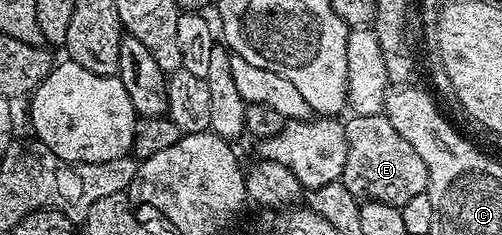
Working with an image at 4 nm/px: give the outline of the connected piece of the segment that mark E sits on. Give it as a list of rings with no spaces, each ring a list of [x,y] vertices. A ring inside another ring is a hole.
[[[349,115],[344,124],[346,134],[346,166],[342,182],[357,200],[377,200],[387,204],[402,205],[426,191],[428,171],[426,162],[418,158],[418,150],[394,130],[387,116]]]

